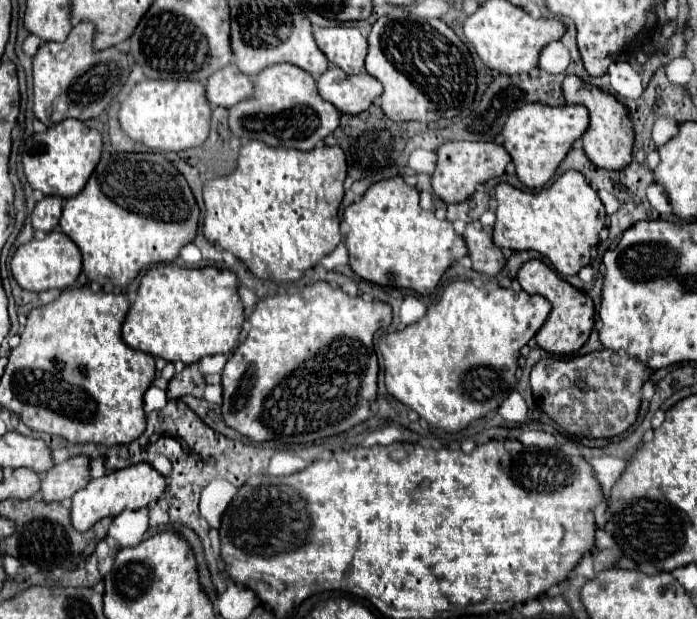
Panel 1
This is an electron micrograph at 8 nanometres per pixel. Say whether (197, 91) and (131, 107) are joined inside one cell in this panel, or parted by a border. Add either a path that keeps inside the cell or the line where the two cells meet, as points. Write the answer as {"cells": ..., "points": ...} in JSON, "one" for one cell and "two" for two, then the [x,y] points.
{"cells":"one","points":[[158,113]]}

